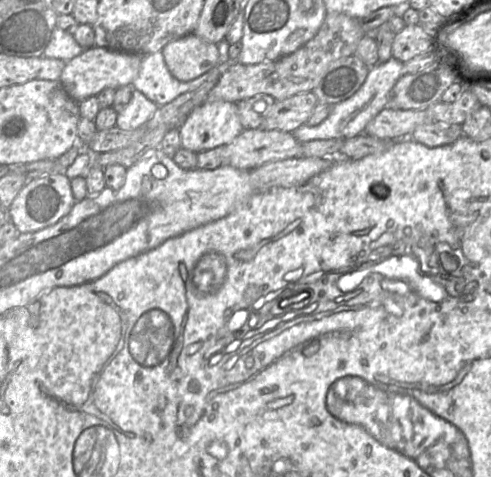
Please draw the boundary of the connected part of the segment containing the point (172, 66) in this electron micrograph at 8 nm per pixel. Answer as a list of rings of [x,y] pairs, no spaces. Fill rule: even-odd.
[[[194,33],[170,41],[161,52],[169,72],[181,82],[194,80],[219,64],[217,44]]]

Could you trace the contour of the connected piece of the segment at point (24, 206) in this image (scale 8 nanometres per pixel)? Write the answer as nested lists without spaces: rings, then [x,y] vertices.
[[[51,173],[27,182],[9,207],[11,221],[19,233],[36,232],[59,222],[75,202],[71,179],[64,173]]]

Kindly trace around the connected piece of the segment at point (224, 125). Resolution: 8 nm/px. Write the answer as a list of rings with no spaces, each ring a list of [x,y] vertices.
[[[205,101],[180,123],[181,147],[198,154],[231,143],[243,130],[236,103]]]

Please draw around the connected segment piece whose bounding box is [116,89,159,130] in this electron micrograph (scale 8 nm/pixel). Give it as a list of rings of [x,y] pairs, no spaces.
[[[133,89],[130,102],[117,114],[116,126],[122,130],[135,130],[142,127],[154,115],[158,107],[142,92]]]

